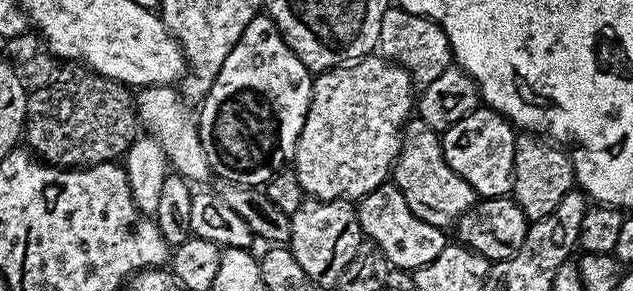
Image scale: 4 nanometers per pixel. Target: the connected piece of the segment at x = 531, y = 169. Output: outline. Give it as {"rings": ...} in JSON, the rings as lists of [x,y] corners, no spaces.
{"rings":[[[518,133],[514,137],[514,185],[512,198],[526,218],[548,217],[569,191],[575,190],[574,162],[557,142],[538,133]]]}

